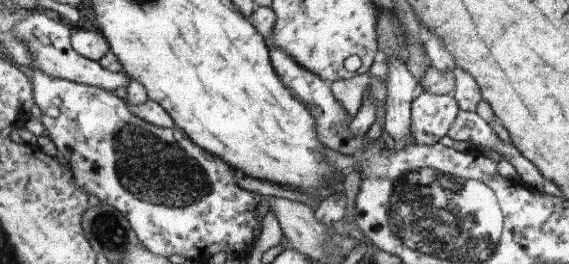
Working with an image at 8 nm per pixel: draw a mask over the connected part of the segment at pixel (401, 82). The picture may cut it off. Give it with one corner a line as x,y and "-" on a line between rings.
385,56
388,65
387,86
387,117
385,118
385,131
391,136
396,145
410,146
416,144
412,130
412,105
414,88
419,80
410,72
408,65
398,57

